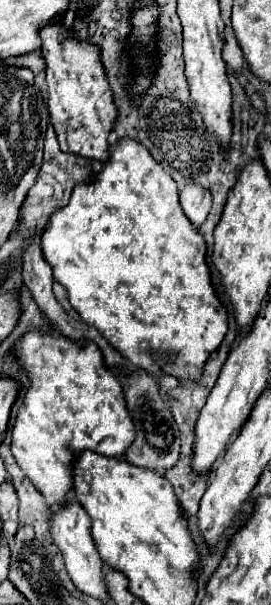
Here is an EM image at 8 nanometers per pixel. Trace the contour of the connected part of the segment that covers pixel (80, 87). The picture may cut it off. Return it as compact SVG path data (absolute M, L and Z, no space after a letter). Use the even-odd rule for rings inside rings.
M48 25L42 29L42 51L46 57L46 83L50 91L48 99L48 109L50 109L50 121L56 129L60 149L64 153L74 153L84 159L94 159L94 161L108 161L108 135L114 129L118 109L114 105L112 89L106 77L106 71L100 61L100 51L98 47L90 43L78 43L72 37L72 31L66 31L62 25Z

